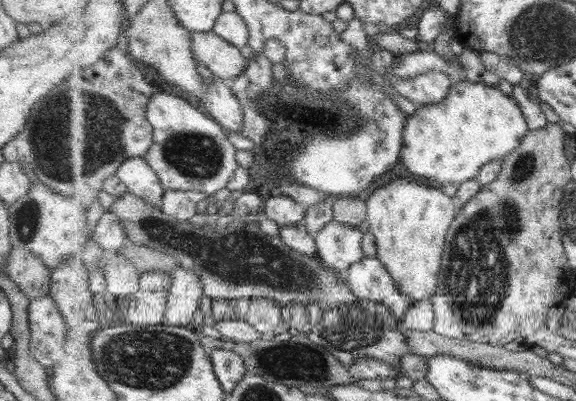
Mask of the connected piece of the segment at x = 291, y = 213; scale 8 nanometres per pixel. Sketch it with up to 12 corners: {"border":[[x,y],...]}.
{"border":[[274,194],[261,206],[279,228],[301,224],[307,208]]}

